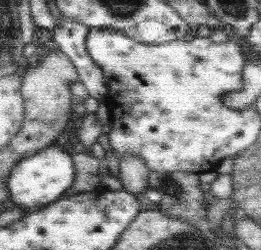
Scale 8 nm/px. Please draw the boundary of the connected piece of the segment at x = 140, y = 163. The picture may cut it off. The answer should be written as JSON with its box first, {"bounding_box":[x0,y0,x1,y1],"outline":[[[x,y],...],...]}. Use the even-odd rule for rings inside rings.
{"bounding_box":[118,157,151,198],"outline":[[[138,157],[121,159],[119,167],[118,188],[135,195],[137,198],[151,189],[148,182],[150,169],[142,159]]]}

